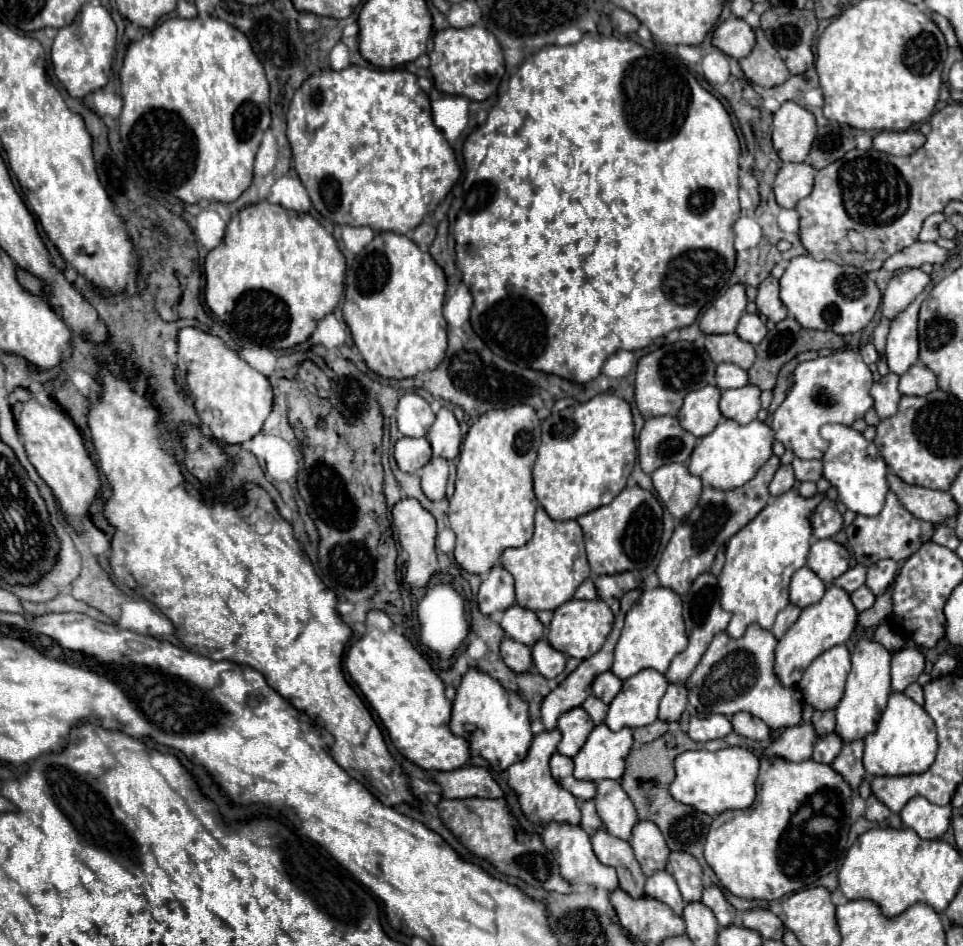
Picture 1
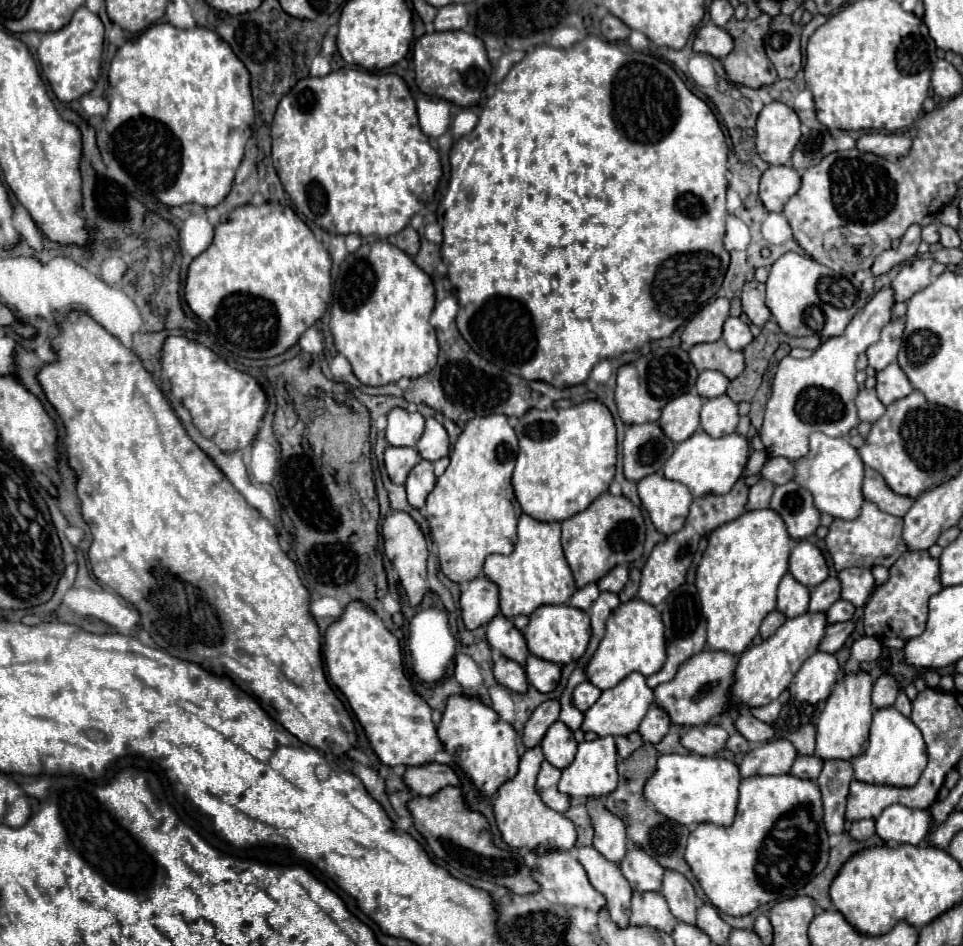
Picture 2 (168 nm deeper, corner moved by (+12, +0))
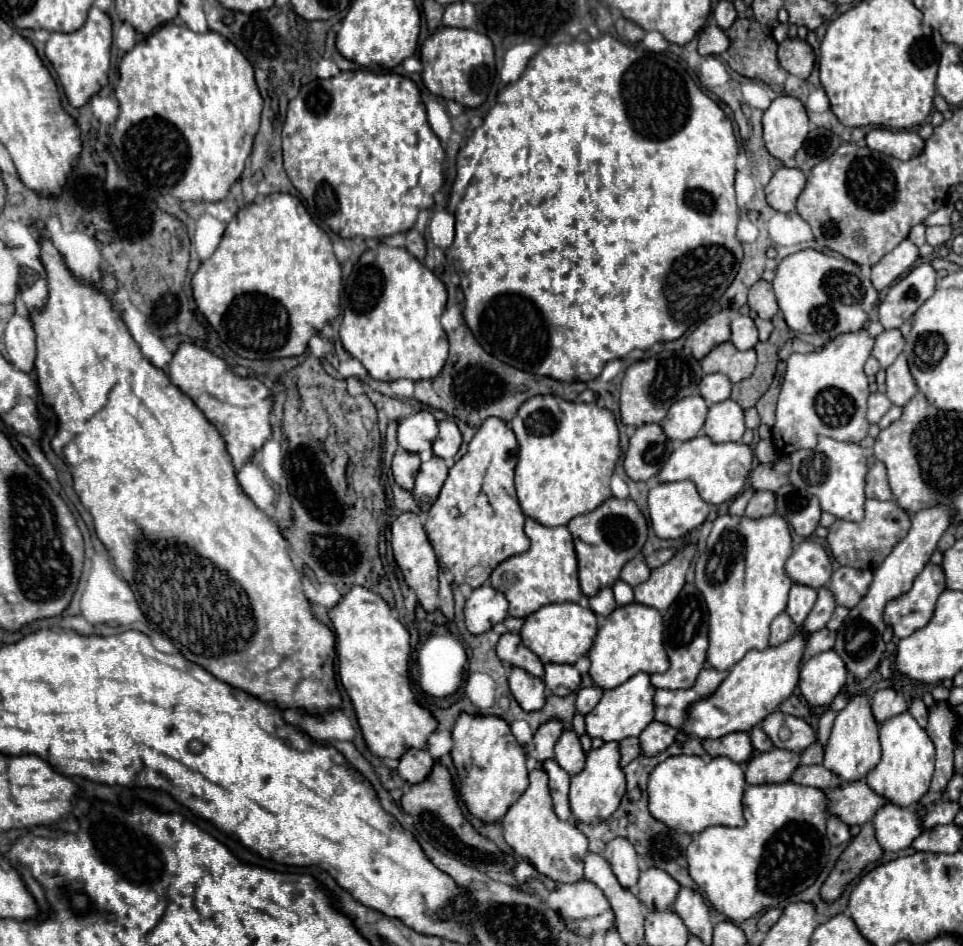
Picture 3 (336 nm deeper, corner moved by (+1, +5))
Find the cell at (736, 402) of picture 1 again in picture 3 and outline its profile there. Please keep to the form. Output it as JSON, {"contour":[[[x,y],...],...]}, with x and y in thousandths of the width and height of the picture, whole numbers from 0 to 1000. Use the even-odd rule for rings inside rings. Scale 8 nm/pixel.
{"contour":[[[755,422],[749,426],[742,426],[736,430],[730,458],[745,468],[753,466],[769,466],[774,458],[774,447],[772,447],[772,432]]]}

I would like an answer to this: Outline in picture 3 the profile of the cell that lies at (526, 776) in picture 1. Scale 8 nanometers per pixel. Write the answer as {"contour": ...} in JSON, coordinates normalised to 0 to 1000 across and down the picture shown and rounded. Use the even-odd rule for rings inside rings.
{"contour":[[[556,813],[549,817],[549,832],[541,840],[537,849],[533,849],[526,862],[520,866],[522,885],[531,893],[531,897],[549,908],[549,912],[566,927],[578,933],[595,933],[605,929],[605,908],[610,904],[610,885],[593,870],[583,868],[572,851],[568,817],[564,813]]]}

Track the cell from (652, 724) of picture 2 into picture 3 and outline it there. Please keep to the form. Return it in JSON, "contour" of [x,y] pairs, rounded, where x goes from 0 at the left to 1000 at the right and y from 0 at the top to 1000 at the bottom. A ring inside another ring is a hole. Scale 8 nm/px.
{"contour":[[[678,762],[674,764],[668,775],[664,777],[664,788],[666,788],[666,796],[672,798],[672,800],[678,800],[678,798],[684,798],[686,794],[691,794],[699,783],[701,783],[701,777],[703,777],[703,771],[695,768],[695,766],[688,766],[684,762]]]}

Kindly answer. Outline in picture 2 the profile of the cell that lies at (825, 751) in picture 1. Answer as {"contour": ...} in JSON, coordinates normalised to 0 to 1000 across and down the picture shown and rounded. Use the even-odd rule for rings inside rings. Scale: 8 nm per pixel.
{"contour":[[[845,797],[843,799],[829,799],[827,805],[825,805],[825,810],[822,810],[822,814],[820,814],[820,818],[829,820],[829,822],[847,825],[849,818],[852,818],[852,814],[854,814],[854,808],[856,808],[856,803],[849,801],[849,799],[845,799]]]}

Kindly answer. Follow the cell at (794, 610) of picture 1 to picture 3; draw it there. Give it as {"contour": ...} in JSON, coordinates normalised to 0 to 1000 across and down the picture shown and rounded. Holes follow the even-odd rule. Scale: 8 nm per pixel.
{"contour":[[[811,648],[803,654],[801,659],[801,675],[799,675],[799,682],[801,684],[807,684],[815,678],[819,678],[826,669],[828,669],[828,661],[821,656],[821,652],[817,648]]]}

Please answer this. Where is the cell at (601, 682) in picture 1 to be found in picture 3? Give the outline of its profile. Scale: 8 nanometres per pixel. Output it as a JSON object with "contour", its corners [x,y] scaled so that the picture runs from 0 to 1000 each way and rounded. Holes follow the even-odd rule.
{"contour":[[[607,726],[607,728],[601,728],[601,730],[599,730],[599,743],[597,743],[599,754],[610,756],[610,754],[622,743],[624,735],[626,735],[626,730],[624,730],[622,726]]]}

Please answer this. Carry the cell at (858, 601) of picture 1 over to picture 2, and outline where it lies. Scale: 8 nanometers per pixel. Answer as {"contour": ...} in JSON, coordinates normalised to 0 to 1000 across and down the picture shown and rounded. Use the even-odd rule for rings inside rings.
{"contour":[[[872,632],[870,636],[866,636],[866,641],[862,641],[862,645],[858,647],[858,651],[860,651],[860,658],[866,660],[866,658],[879,658],[879,655],[885,655],[887,647],[889,647],[889,643],[883,641],[883,636],[879,636],[879,634]]]}

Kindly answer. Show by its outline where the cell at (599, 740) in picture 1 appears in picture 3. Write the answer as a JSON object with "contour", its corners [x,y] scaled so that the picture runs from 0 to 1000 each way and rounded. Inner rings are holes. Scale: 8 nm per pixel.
{"contour":[[[626,785],[622,792],[614,792],[610,796],[607,813],[593,821],[591,851],[595,866],[603,870],[616,870],[618,866],[628,868],[643,853],[647,840],[649,840],[649,819],[643,811],[641,785]]]}

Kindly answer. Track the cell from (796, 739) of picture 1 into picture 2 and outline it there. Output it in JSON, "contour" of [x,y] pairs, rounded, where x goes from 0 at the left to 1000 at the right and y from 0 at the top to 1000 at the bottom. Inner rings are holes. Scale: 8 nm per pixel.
{"contour":[[[814,780],[800,782],[793,786],[787,786],[773,799],[768,808],[768,818],[771,822],[783,820],[783,818],[789,818],[789,820],[816,818],[820,816],[820,810],[827,799],[829,795],[820,782],[814,782]]]}

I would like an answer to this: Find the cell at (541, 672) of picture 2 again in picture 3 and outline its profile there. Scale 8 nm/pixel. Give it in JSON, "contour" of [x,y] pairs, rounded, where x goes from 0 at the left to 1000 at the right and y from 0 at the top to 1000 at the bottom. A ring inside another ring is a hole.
{"contour":[[[570,701],[566,703],[566,716],[564,716],[568,728],[574,735],[591,735],[595,730],[601,728],[603,722],[603,714],[595,703],[578,703],[578,701]]]}

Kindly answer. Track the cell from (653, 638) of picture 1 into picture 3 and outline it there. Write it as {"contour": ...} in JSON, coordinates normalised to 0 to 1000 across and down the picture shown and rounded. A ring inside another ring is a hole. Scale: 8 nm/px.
{"contour":[[[653,637],[641,642],[622,663],[616,684],[612,688],[612,714],[616,714],[616,722],[624,728],[639,728],[649,722],[659,711],[691,711],[695,707],[695,697],[688,686],[688,654],[682,644]]]}

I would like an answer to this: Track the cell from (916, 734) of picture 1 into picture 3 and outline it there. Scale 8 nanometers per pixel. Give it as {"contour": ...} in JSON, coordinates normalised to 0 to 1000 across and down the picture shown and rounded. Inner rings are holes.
{"contour":[[[940,752],[913,768],[913,781],[917,798],[913,809],[900,819],[898,823],[900,830],[927,851],[944,853],[952,849],[965,836],[965,828],[971,813],[971,790],[965,777],[961,775],[958,768],[954,768],[954,764],[946,758],[946,754]]]}

